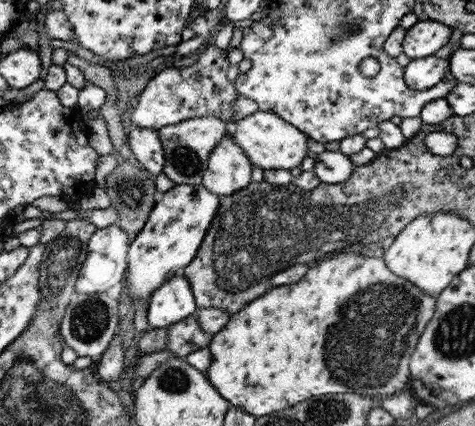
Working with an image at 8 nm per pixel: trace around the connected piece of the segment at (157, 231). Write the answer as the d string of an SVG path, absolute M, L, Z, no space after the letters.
M175 184L159 195L143 229L130 242L127 252L127 291L133 305L150 298L160 285L191 263L216 216L219 204L220 197L203 184Z

